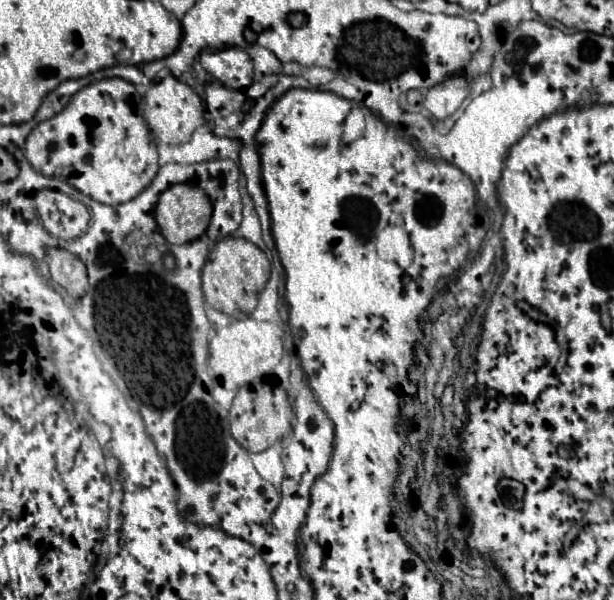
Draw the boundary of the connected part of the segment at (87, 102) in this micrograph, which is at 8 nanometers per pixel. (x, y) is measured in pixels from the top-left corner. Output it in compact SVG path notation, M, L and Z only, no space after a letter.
M117 77L83 87L73 95L69 105L61 113L39 123L27 137L25 157L35 171L49 177L55 175L55 169L63 169L65 181L69 185L77 187L83 195L103 205L119 205L131 201L155 179L159 171L159 153L157 145L153 143L151 129L147 127L141 113L141 95L137 93L133 83Z

